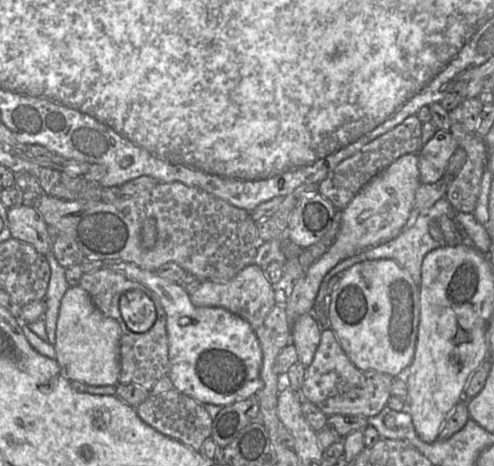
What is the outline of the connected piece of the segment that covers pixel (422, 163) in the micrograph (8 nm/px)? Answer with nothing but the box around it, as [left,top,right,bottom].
[417,130,457,184]

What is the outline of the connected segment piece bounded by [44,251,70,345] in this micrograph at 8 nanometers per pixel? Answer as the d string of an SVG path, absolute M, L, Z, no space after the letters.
M53 251L48 252L45 256L50 266L51 275L44 298L46 303L44 320L46 323L47 342L54 345L61 300L70 286L65 277L66 269L58 263Z

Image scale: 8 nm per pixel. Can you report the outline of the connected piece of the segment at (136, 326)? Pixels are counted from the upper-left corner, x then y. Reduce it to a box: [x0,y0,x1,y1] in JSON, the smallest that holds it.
[119,290,155,332]

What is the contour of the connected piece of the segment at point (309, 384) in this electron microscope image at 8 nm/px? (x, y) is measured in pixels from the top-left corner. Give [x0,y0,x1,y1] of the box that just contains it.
[300,326,394,416]

